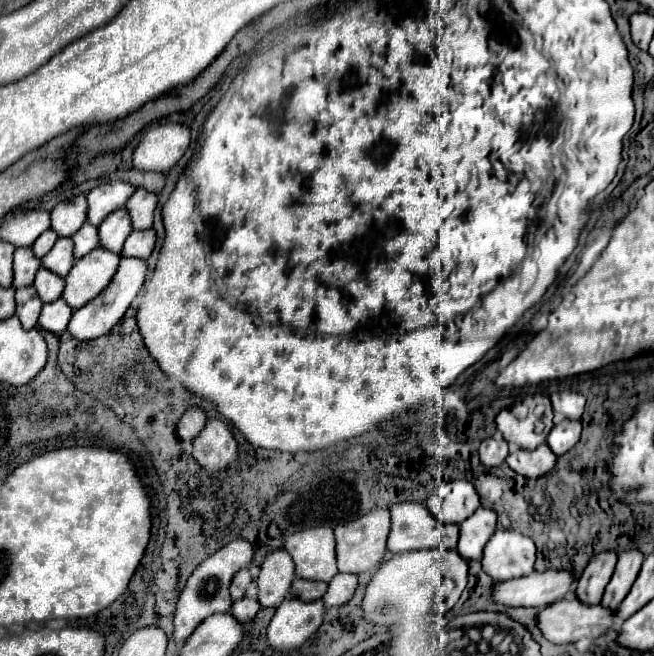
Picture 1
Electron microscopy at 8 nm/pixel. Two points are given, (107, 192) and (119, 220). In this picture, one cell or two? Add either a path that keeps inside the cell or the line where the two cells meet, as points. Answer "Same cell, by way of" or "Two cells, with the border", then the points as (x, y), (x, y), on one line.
Two cells, with the border (98, 228), (102, 224), (102, 221), (105, 221), (106, 217), (110, 216), (110, 213), (113, 213), (114, 211), (122, 209), (122, 207), (126, 206)

